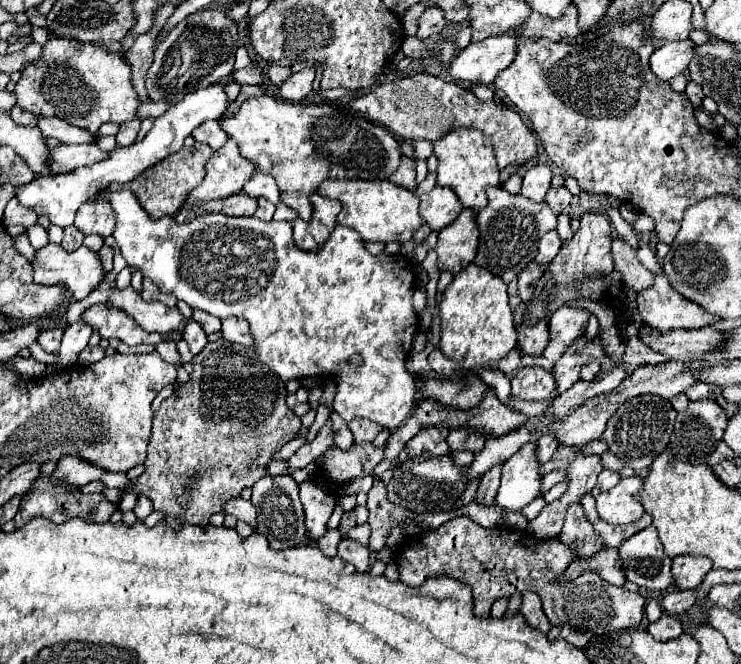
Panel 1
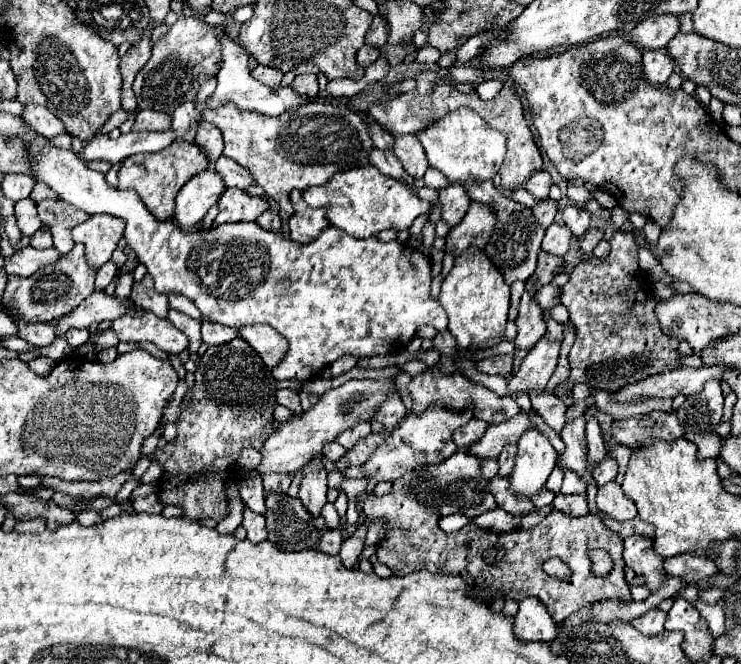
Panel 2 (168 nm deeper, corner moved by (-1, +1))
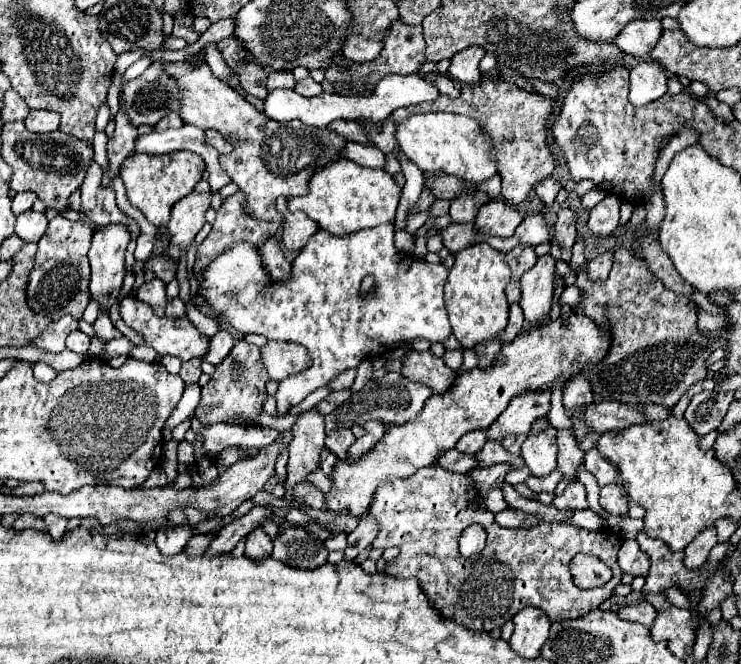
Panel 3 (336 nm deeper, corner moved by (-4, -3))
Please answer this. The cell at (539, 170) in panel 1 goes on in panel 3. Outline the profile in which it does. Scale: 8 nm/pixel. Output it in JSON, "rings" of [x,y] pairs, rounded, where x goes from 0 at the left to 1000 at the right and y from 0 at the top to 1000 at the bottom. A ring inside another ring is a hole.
{"rings":[[[741,267],[741,270],[730,273],[730,276],[725,276],[725,282],[722,282],[725,297],[727,297],[735,309],[746,309],[746,303],[749,303],[749,297],[752,297],[754,288],[757,288],[757,276],[749,273],[746,267]]]}

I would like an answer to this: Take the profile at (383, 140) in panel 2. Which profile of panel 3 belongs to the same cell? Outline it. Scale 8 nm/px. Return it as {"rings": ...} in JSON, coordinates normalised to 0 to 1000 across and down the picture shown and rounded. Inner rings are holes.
{"rings":[[[449,182],[444,191],[455,200],[460,200],[463,206],[468,206],[471,212],[482,212],[482,215],[490,215],[490,218],[503,218],[498,203],[493,200],[490,188],[482,185],[482,182]]]}

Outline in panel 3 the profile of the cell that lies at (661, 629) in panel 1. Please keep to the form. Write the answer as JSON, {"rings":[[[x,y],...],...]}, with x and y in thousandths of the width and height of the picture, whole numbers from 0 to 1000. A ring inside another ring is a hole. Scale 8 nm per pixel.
{"rings":[[[862,908],[862,911],[849,911],[849,914],[835,917],[835,929],[843,935],[852,935],[852,938],[865,938],[865,941],[876,944],[876,941],[881,941],[887,920],[879,908]]]}

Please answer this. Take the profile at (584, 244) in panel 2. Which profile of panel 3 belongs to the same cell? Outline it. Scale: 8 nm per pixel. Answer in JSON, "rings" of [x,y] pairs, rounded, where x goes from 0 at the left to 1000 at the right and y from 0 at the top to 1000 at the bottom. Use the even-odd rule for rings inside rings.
{"rings":[[[819,294],[808,309],[795,318],[795,345],[803,357],[819,357],[835,339],[835,309],[838,303],[830,294]]]}

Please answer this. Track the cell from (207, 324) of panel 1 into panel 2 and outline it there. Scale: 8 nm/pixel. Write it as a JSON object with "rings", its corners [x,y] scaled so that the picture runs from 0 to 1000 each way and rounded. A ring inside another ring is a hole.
{"rings":[[[286,483],[273,486],[273,514],[278,520],[300,520],[300,517],[313,514],[318,505],[321,505],[321,495],[302,492],[302,489],[294,489]]]}

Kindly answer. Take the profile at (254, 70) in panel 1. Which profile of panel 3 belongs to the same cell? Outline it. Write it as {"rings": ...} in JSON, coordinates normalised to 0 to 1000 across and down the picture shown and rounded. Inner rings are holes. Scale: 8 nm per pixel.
{"rings":[[[368,107],[360,116],[360,134],[374,134],[374,131],[390,134],[395,128],[398,128],[398,119],[395,119],[393,107]]]}

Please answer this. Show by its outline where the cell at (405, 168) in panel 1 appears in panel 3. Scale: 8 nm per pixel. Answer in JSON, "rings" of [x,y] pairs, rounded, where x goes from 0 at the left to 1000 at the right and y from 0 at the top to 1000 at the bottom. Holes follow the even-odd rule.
{"rings":[[[471,215],[466,221],[466,236],[471,242],[479,242],[482,248],[503,252],[503,255],[517,255],[522,245],[522,236],[517,227],[511,227],[503,218],[487,218],[487,215]]]}

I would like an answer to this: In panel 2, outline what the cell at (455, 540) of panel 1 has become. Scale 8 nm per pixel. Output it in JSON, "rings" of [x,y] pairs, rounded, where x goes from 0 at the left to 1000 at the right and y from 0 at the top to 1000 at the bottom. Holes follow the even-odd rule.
{"rings":[[[559,706],[553,712],[548,712],[543,721],[529,727],[529,739],[521,745],[497,745],[497,752],[491,755],[491,776],[497,785],[518,785],[521,788],[521,806],[507,818],[507,839],[513,848],[518,848],[521,854],[529,857],[532,866],[551,866],[559,863],[564,857],[575,857],[580,863],[596,863],[596,866],[621,866],[637,890],[634,899],[642,899],[645,905],[664,911],[667,902],[694,902],[702,905],[707,899],[726,899],[740,923],[745,926],[745,932],[758,941],[761,932],[767,926],[772,926],[775,920],[780,920],[783,914],[791,914],[796,908],[812,905],[812,902],[834,902],[834,905],[850,905],[850,884],[842,875],[842,845],[839,845],[839,809],[829,800],[823,800],[810,779],[802,779],[799,773],[788,776],[788,779],[767,779],[764,773],[756,770],[745,770],[737,776],[737,782],[731,788],[726,788],[718,797],[694,797],[688,803],[669,803],[661,797],[650,797],[642,788],[632,788],[626,791],[621,800],[613,803],[599,803],[591,794],[591,782],[594,773],[588,773],[588,767],[580,767],[570,758],[561,758],[561,736],[564,730],[570,730],[572,724],[572,709],[570,706]],[[796,827],[815,827],[826,836],[829,845],[829,860],[818,869],[804,869],[796,863],[796,842],[794,842],[794,830]],[[742,839],[756,839],[769,857],[772,866],[767,875],[756,875],[750,869],[737,866],[737,860],[731,857],[731,848]]]}

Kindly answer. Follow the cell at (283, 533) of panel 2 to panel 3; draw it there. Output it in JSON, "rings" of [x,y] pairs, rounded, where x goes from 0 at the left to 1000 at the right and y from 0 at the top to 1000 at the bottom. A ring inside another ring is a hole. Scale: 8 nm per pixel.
{"rings":[[[382,788],[377,806],[368,812],[368,842],[377,842],[393,854],[425,857],[441,845],[444,830],[433,812],[409,794]]]}

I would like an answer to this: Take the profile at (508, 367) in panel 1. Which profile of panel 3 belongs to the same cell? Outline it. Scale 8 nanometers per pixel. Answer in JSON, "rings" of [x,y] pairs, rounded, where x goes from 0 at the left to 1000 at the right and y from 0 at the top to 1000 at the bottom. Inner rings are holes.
{"rings":[[[671,511],[671,514],[660,514],[657,520],[652,520],[652,523],[641,523],[641,529],[644,529],[644,535],[646,535],[646,553],[649,556],[657,556],[660,550],[665,550],[671,541],[673,541],[673,535],[676,535],[676,514]]]}

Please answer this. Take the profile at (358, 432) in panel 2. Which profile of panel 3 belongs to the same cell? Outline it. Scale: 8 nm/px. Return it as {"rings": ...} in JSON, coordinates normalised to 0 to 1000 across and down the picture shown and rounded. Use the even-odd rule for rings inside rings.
{"rings":[[[460,646],[460,649],[449,649],[449,652],[441,655],[439,673],[447,676],[463,694],[476,667],[479,667],[479,655],[474,652],[474,646]]]}

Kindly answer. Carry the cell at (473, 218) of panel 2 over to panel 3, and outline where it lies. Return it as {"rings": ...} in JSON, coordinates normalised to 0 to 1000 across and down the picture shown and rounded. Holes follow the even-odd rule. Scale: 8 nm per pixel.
{"rings":[[[663,300],[655,306],[644,327],[641,327],[641,345],[652,354],[665,354],[665,357],[690,357],[698,345],[698,339],[706,333],[700,318],[676,303],[676,300]]]}

